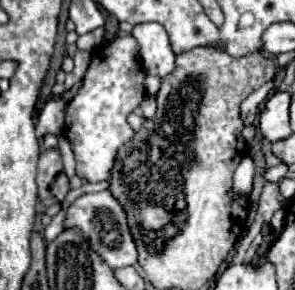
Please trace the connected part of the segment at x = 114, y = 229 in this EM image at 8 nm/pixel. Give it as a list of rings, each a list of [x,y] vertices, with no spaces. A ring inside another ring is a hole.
[[[108,190],[96,192],[96,194],[84,194],[68,208],[66,228],[74,228],[74,226],[80,228],[88,236],[90,246],[110,264],[110,268],[116,270],[122,266],[136,264],[138,252],[136,252],[136,244],[132,240],[132,234],[128,230],[128,224],[126,224],[126,214]]]

